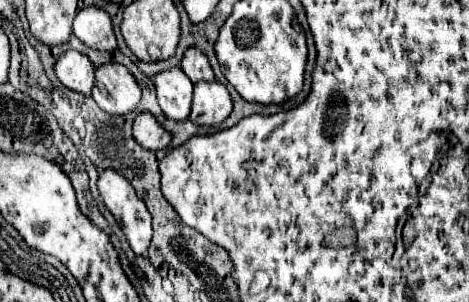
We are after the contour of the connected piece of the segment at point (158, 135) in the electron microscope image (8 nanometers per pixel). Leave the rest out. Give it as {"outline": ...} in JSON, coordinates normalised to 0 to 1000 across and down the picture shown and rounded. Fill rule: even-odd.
{"outline":[[[313,371],[288,384],[284,457],[313,497],[348,497],[365,470],[365,444]]]}

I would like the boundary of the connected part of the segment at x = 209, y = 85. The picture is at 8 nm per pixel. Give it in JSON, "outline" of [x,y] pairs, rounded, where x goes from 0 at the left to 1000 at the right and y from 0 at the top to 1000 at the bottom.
{"outline":[[[420,272],[403,397],[424,417],[463,417],[488,384],[493,358],[493,318],[471,272]]]}

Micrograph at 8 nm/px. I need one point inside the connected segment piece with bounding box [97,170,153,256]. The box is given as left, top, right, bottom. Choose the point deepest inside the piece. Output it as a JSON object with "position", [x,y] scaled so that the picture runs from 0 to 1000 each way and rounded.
{"position":[252,646]}

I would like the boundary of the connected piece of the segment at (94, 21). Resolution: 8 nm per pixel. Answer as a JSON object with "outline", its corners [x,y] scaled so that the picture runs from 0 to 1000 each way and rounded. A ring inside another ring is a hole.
{"outline":[[[186,20],[164,40],[156,66],[156,113],[186,152],[198,152],[203,166],[245,166],[249,159],[237,60],[224,33],[207,20]]]}

